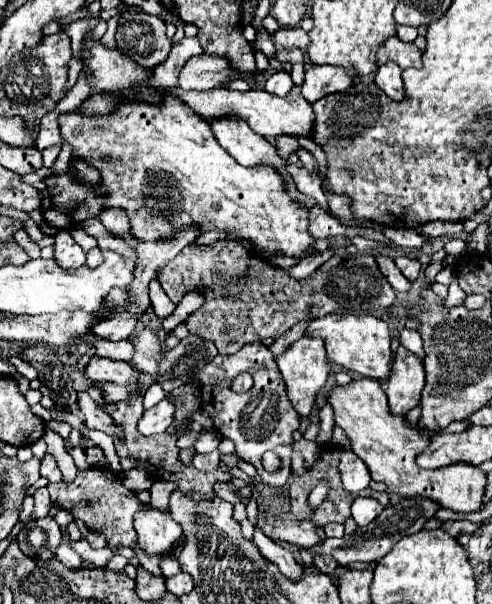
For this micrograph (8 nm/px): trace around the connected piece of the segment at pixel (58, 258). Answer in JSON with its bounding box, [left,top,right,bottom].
[55,231,85,269]

